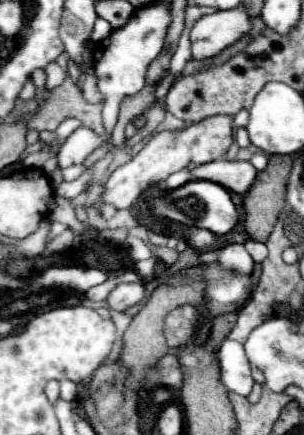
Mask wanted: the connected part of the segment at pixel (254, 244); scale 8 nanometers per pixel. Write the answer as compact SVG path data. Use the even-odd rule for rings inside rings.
M247 239L247 241L245 241L245 247L247 247L247 251L251 253L251 257L253 257L253 261L255 261L255 263L263 263L263 261L265 261L265 257L269 255L267 245L265 245L265 243L261 243L261 241Z

